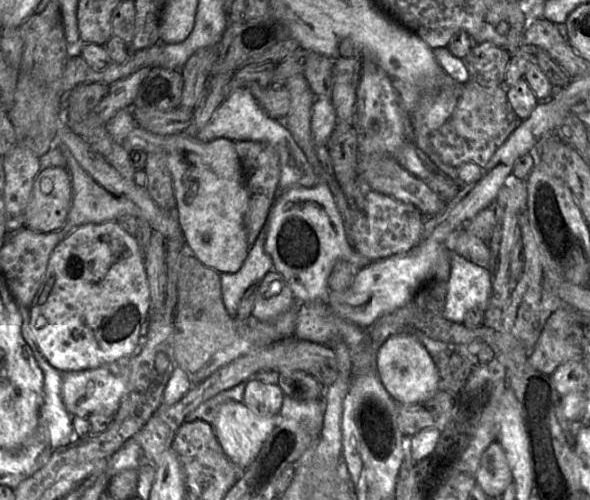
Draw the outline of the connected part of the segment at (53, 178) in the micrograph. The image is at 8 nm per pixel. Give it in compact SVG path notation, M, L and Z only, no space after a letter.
M61 167L42 169L35 178L25 211L24 228L55 232L67 220L72 201L70 173Z

